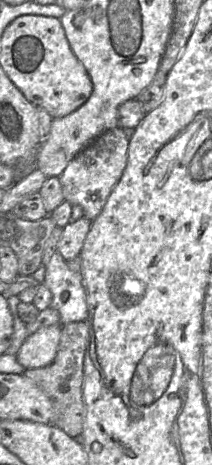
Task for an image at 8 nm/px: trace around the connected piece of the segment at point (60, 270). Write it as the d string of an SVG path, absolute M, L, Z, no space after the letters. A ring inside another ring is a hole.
M55 252L47 264L42 284L52 293L50 307L59 312L61 324L86 321L87 302L82 275L71 271L59 252Z

